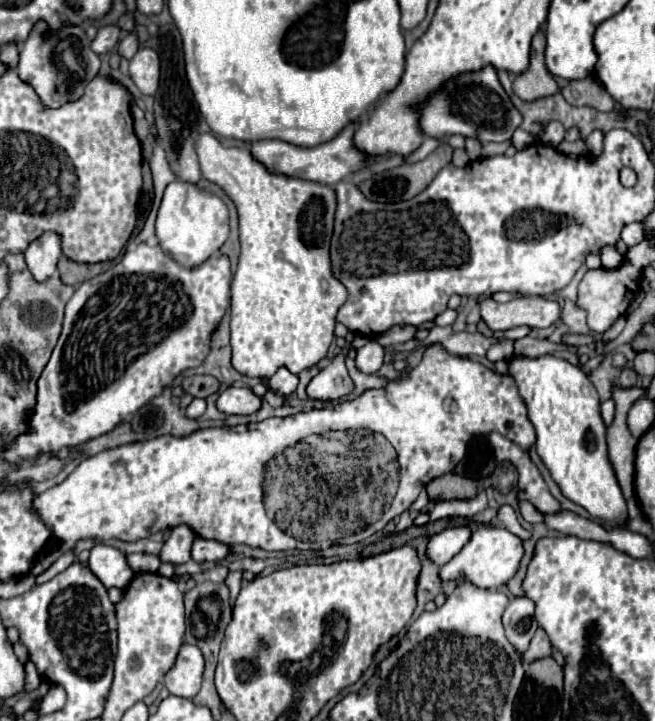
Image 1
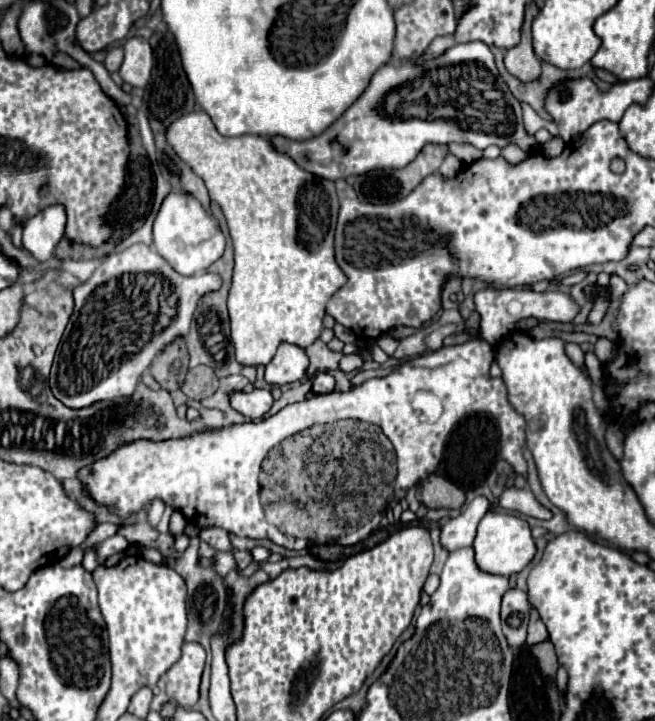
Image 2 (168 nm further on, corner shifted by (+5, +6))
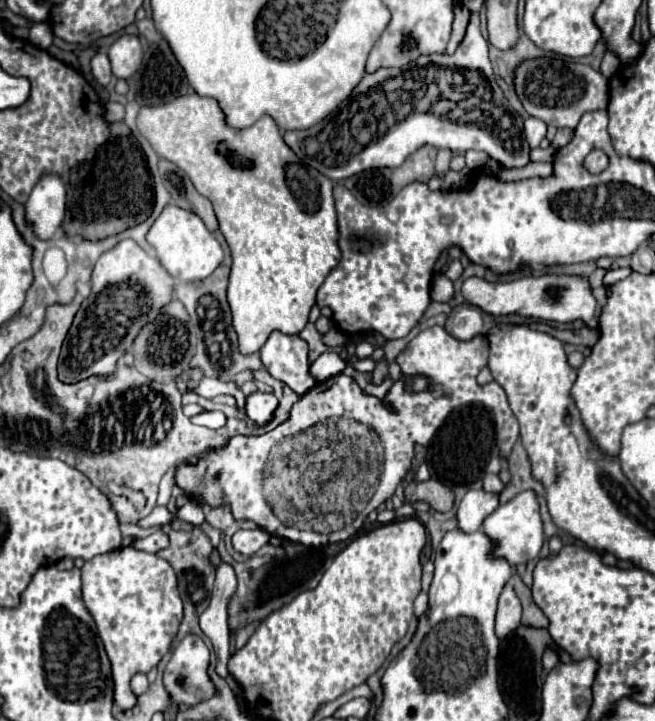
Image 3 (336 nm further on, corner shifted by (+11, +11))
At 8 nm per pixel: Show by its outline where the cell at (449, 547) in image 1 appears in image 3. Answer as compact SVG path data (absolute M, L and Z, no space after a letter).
M470 489L464 499L458 505L456 519L458 519L458 529L464 529L464 533L474 533L482 527L482 521L498 507L498 495L496 493L486 493L484 489L476 491Z

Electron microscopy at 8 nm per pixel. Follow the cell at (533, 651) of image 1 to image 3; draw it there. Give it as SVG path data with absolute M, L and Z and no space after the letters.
M514 573L514 589L522 601L524 613L522 613L522 623L528 627L548 627L548 619L544 617L544 613L540 611L540 607L532 601L530 589L522 583L522 579L518 577L518 573Z

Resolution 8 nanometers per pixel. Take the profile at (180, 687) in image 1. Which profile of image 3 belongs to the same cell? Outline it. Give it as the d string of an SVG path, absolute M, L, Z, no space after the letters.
M186 635L172 651L164 669L164 687L178 703L200 703L210 699L214 687L206 675L210 651L198 635Z

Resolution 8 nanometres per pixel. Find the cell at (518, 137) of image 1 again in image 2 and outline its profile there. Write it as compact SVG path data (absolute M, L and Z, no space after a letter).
M510 144L510 146L502 148L500 156L502 156L508 164L512 164L512 166L516 166L516 164L520 164L520 162L524 162L524 160L526 160L526 152L524 152L524 150L520 150L520 148L518 148L518 146L514 146L514 144Z

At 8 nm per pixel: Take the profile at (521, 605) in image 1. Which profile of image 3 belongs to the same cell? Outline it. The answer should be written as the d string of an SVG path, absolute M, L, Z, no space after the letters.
M508 583L498 599L498 613L496 613L496 635L498 639L508 637L512 631L520 627L520 617L522 617L522 605L520 599L516 597L512 585Z

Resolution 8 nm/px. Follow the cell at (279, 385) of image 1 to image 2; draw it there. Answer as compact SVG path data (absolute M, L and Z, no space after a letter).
M282 342L278 346L278 352L266 366L266 382L282 386L282 384L302 380L306 376L308 364L310 364L310 360L308 360L304 348Z

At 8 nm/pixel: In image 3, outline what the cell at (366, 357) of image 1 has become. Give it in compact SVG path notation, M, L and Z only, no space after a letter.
M328 351L322 353L312 365L310 365L310 373L316 381L326 381L338 373L342 373L346 367L346 361L336 353L336 351Z

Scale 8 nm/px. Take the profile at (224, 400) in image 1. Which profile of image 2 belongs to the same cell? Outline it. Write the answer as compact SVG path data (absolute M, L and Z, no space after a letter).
M252 390L250 394L244 392L236 392L232 394L232 406L244 414L246 418L262 418L274 404L274 398L270 394L270 390Z

